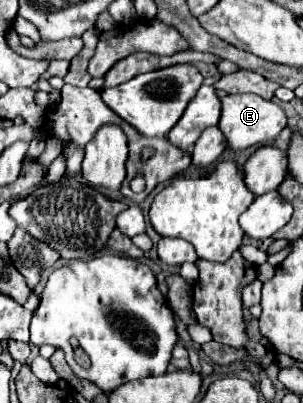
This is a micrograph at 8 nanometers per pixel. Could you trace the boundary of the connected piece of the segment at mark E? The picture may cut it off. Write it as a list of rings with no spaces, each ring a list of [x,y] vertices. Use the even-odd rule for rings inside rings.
[[[227,94],[221,98],[221,102],[223,102],[223,112],[219,128],[225,134],[229,148],[233,150],[245,150],[255,144],[271,142],[287,126],[287,116],[281,110],[281,106],[257,94]]]

